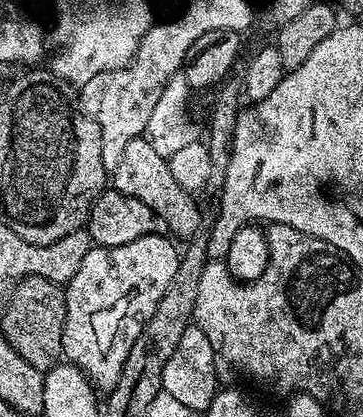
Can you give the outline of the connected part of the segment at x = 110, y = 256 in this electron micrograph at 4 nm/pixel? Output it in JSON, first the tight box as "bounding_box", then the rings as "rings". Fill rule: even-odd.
{"bounding_box":[61,233,181,392],"rings":[[[160,233],[139,236],[139,240],[131,240],[129,244],[94,245],[87,256],[83,256],[79,272],[64,283],[65,327],[61,349],[64,357],[78,366],[98,391],[108,392],[115,388],[119,372],[123,372],[123,360],[127,360],[127,352],[131,352],[131,344],[139,340],[139,332],[145,327],[145,322],[151,320],[163,292],[167,292],[167,284],[171,284],[171,276],[175,276],[175,268],[179,268],[181,254],[173,247],[172,241],[172,237]]]}

